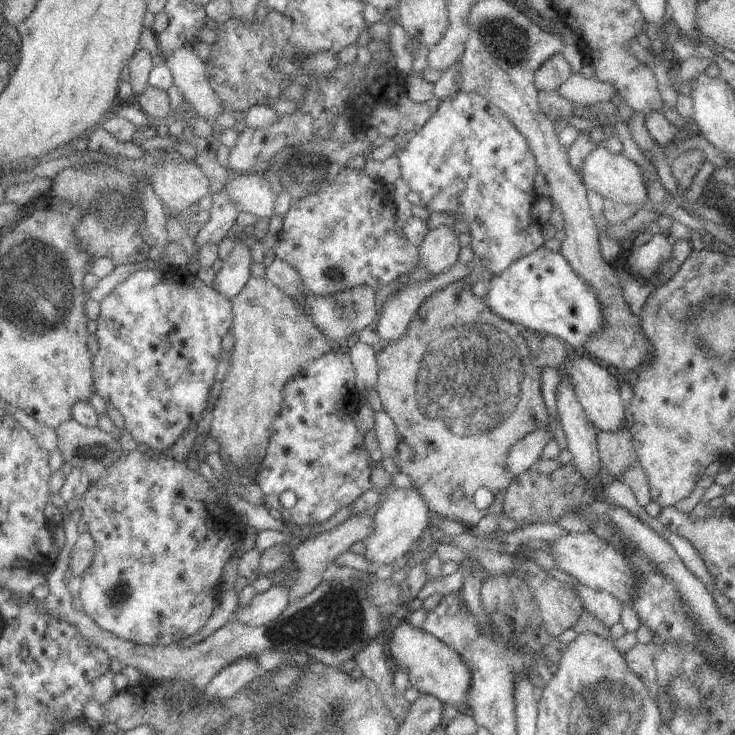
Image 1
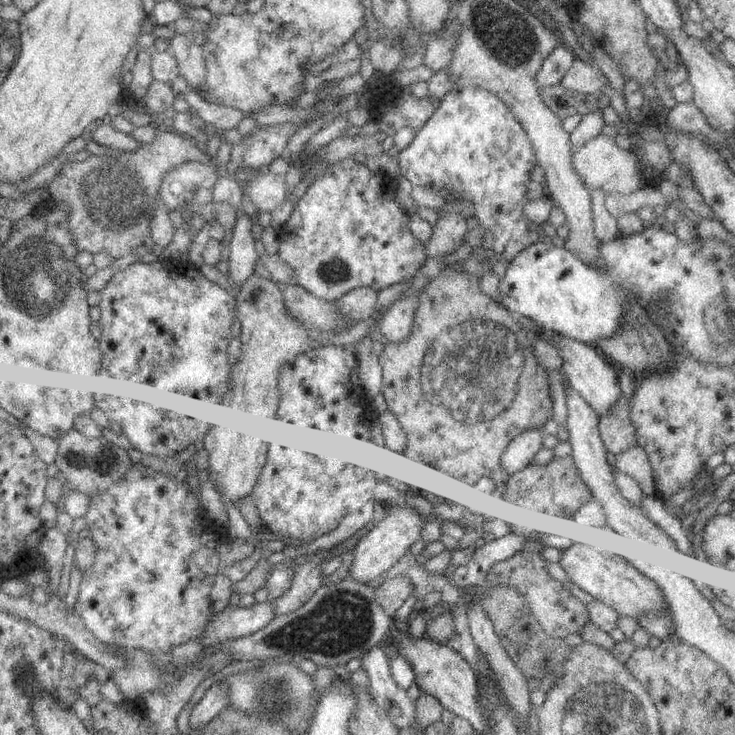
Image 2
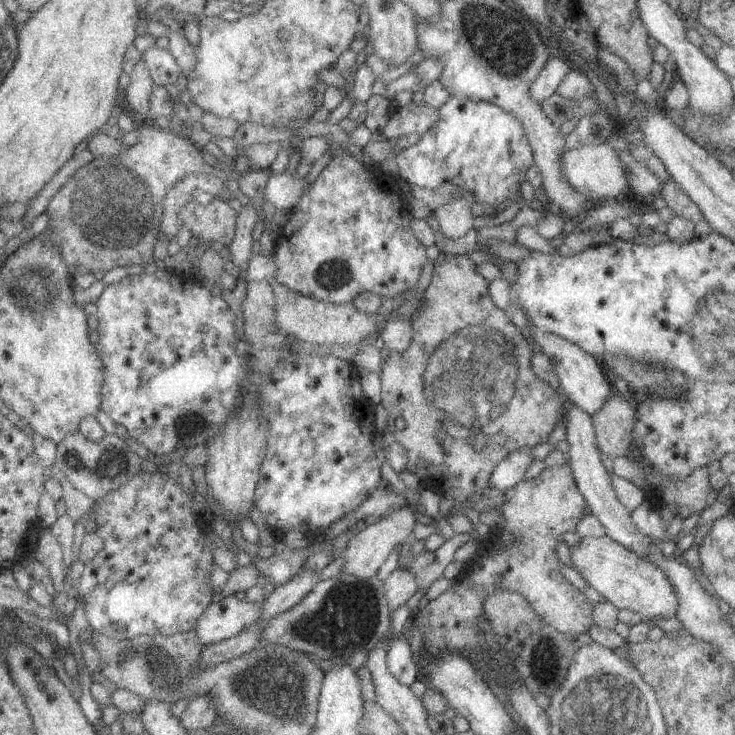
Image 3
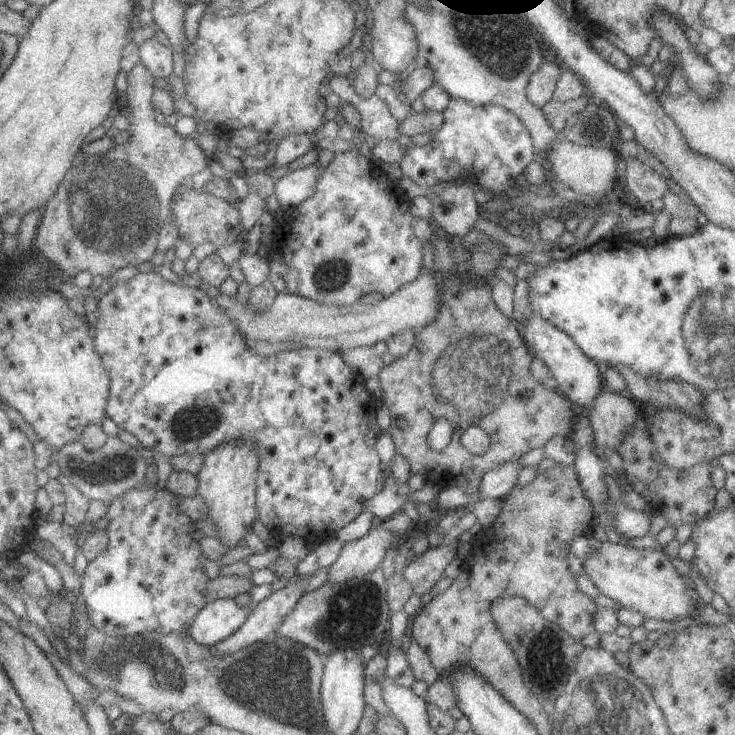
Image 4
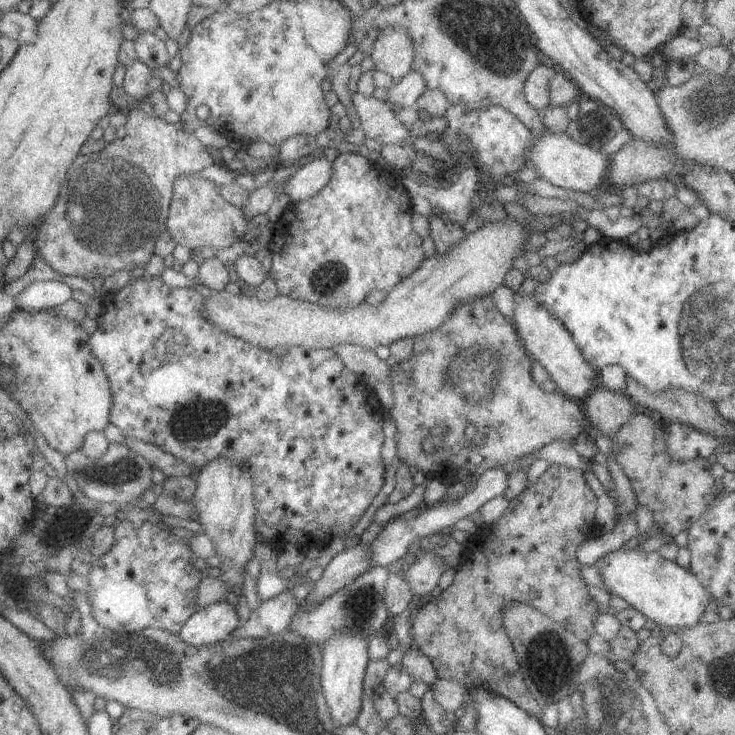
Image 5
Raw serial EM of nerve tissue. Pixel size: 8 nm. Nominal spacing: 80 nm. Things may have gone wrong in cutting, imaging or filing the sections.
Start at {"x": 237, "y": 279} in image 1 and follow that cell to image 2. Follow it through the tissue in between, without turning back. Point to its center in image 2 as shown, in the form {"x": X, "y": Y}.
{"x": 240, "y": 266}

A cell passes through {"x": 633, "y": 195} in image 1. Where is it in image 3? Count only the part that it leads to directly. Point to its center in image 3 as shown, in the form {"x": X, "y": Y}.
{"x": 596, "y": 172}

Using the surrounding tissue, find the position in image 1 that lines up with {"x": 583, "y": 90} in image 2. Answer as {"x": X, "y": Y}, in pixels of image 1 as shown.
{"x": 581, "y": 98}

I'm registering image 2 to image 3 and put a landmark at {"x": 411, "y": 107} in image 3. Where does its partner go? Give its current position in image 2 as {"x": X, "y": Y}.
{"x": 413, "y": 101}

